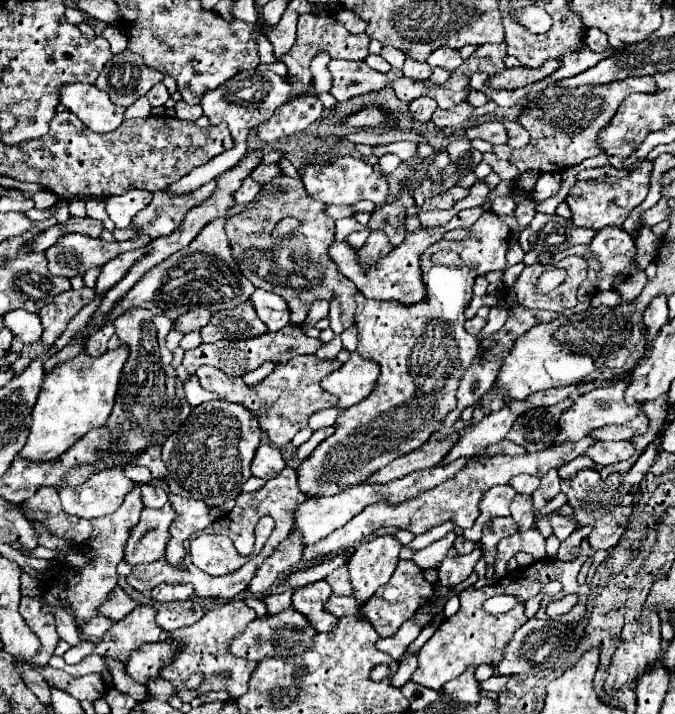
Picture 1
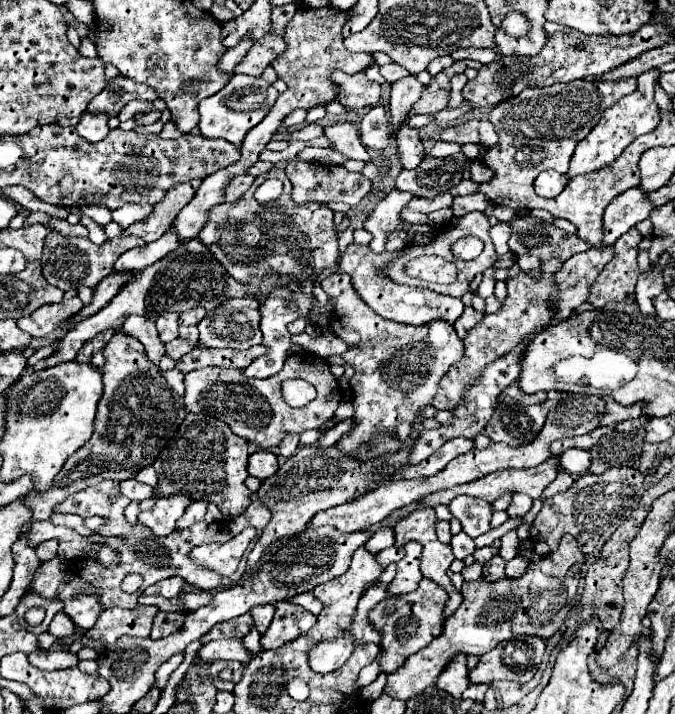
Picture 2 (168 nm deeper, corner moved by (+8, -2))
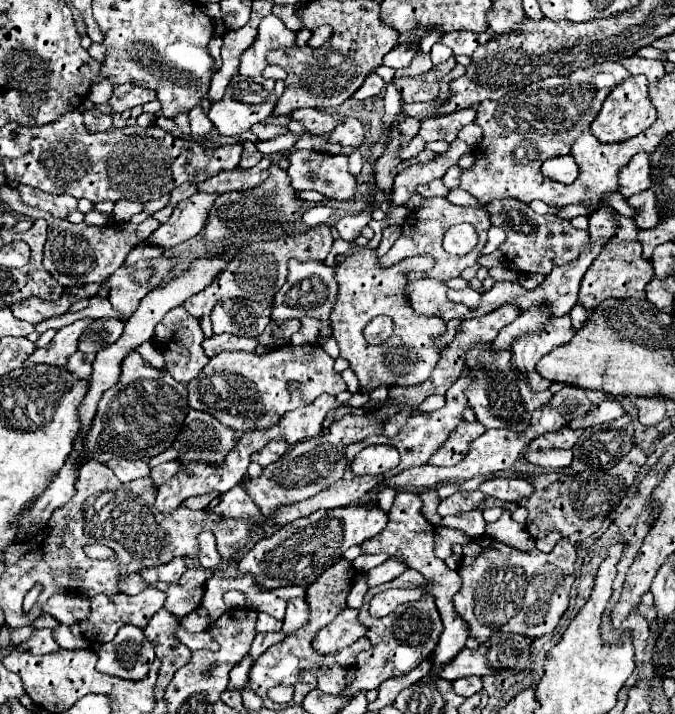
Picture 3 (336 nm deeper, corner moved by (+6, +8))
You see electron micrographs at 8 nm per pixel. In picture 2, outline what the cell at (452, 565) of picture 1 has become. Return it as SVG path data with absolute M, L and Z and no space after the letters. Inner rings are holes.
M421 578L417 590L413 590L409 594L385 598L369 612L369 622L381 634L381 642L379 642L379 646L381 646L381 660L379 660L381 672L385 672L385 674L395 672L399 666L403 666L403 662L411 654L419 652L433 638L439 636L439 630L443 630L445 600L447 600L447 592L441 586L437 586L435 582L431 582L427 578ZM387 606L395 606L395 614L385 614L383 610Z

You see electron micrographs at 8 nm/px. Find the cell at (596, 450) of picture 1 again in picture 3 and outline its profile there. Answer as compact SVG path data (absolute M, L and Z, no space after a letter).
M555 448L555 450L543 450L543 452L525 452L525 458L531 464L539 464L545 468L565 468L571 466L573 460L573 452L565 450L565 448Z

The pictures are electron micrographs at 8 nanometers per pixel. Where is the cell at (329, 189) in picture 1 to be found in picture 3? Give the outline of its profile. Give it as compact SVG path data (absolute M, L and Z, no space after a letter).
M293 150L289 156L287 174L295 190L317 190L335 200L353 200L357 192L357 178L349 172L349 162L345 154L327 154L317 150Z

